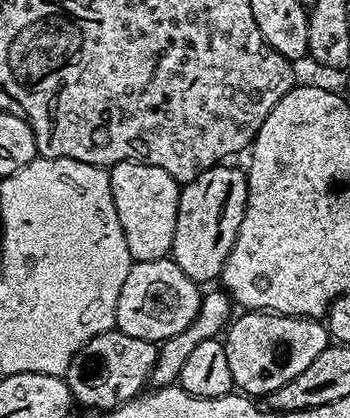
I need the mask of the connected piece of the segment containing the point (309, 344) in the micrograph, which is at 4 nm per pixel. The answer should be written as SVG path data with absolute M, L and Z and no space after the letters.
M244 311L230 321L225 332L225 354L229 358L229 370L233 373L235 388L252 398L265 398L273 390L293 382L301 370L309 370L313 358L329 346L329 332L318 319L302 316L280 316L273 312Z

